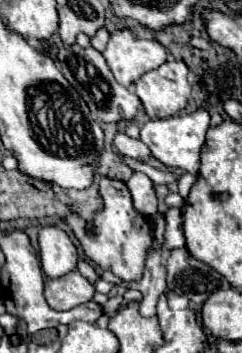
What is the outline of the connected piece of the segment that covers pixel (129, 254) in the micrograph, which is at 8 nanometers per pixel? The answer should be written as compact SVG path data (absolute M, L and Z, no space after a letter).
M103 177L99 183L99 193L105 201L105 207L93 219L93 227L97 231L95 235L87 231L87 221L81 219L79 215L67 215L65 221L69 223L75 237L79 239L85 255L93 263L97 263L105 271L111 271L113 275L121 277L123 281L135 281L143 275L145 257L151 247L151 223L145 215L135 211L133 203L131 203L131 193L125 183Z

